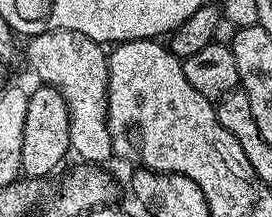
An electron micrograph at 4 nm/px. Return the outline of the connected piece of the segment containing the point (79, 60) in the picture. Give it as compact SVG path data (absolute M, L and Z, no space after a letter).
M52 30L51 32L45 32L39 36L29 37L27 48L24 48L24 54L26 50L26 60L30 63L30 68L39 76L43 85L49 86L57 90L58 93L64 98L64 102L68 106L68 114L70 115L70 152L73 155L78 155L79 161L87 164L93 164L95 166L105 165L106 159L111 159L114 156L114 147L112 146L112 138L110 137L110 131L108 130L108 122L106 121L106 107L108 106L108 52L103 45L97 44L92 38L88 38L84 34L80 34L76 30Z

